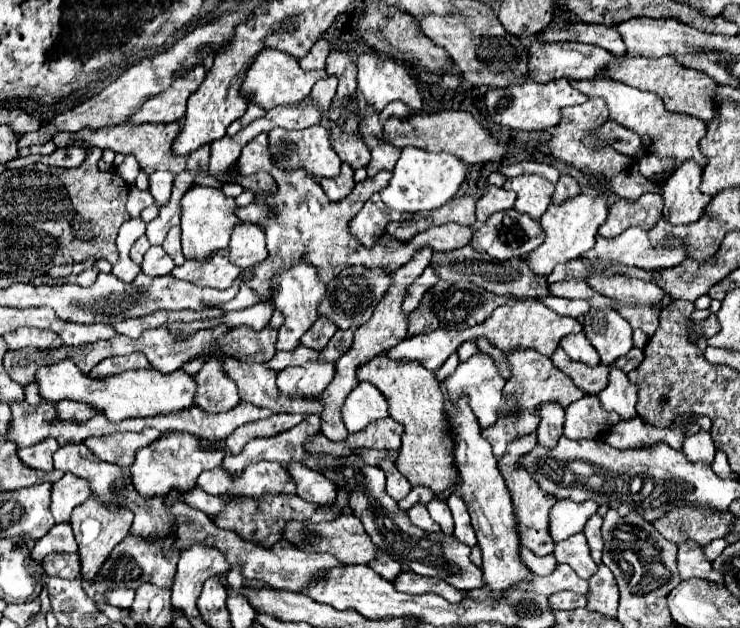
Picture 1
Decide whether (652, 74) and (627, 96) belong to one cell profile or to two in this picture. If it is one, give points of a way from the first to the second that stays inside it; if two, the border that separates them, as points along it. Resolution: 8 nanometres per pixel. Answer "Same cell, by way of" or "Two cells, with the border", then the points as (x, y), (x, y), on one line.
Two cells, with the border (602, 76), (611, 76), (613, 79), (625, 83), (625, 85), (636, 87), (641, 91), (656, 93), (663, 100), (665, 109), (668, 109), (670, 112)

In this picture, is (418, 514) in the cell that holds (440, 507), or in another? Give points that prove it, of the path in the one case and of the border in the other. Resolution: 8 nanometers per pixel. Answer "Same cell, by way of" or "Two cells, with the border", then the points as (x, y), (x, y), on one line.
Two cells, with the border (427, 506), (429, 515), (439, 524), (440, 530)

